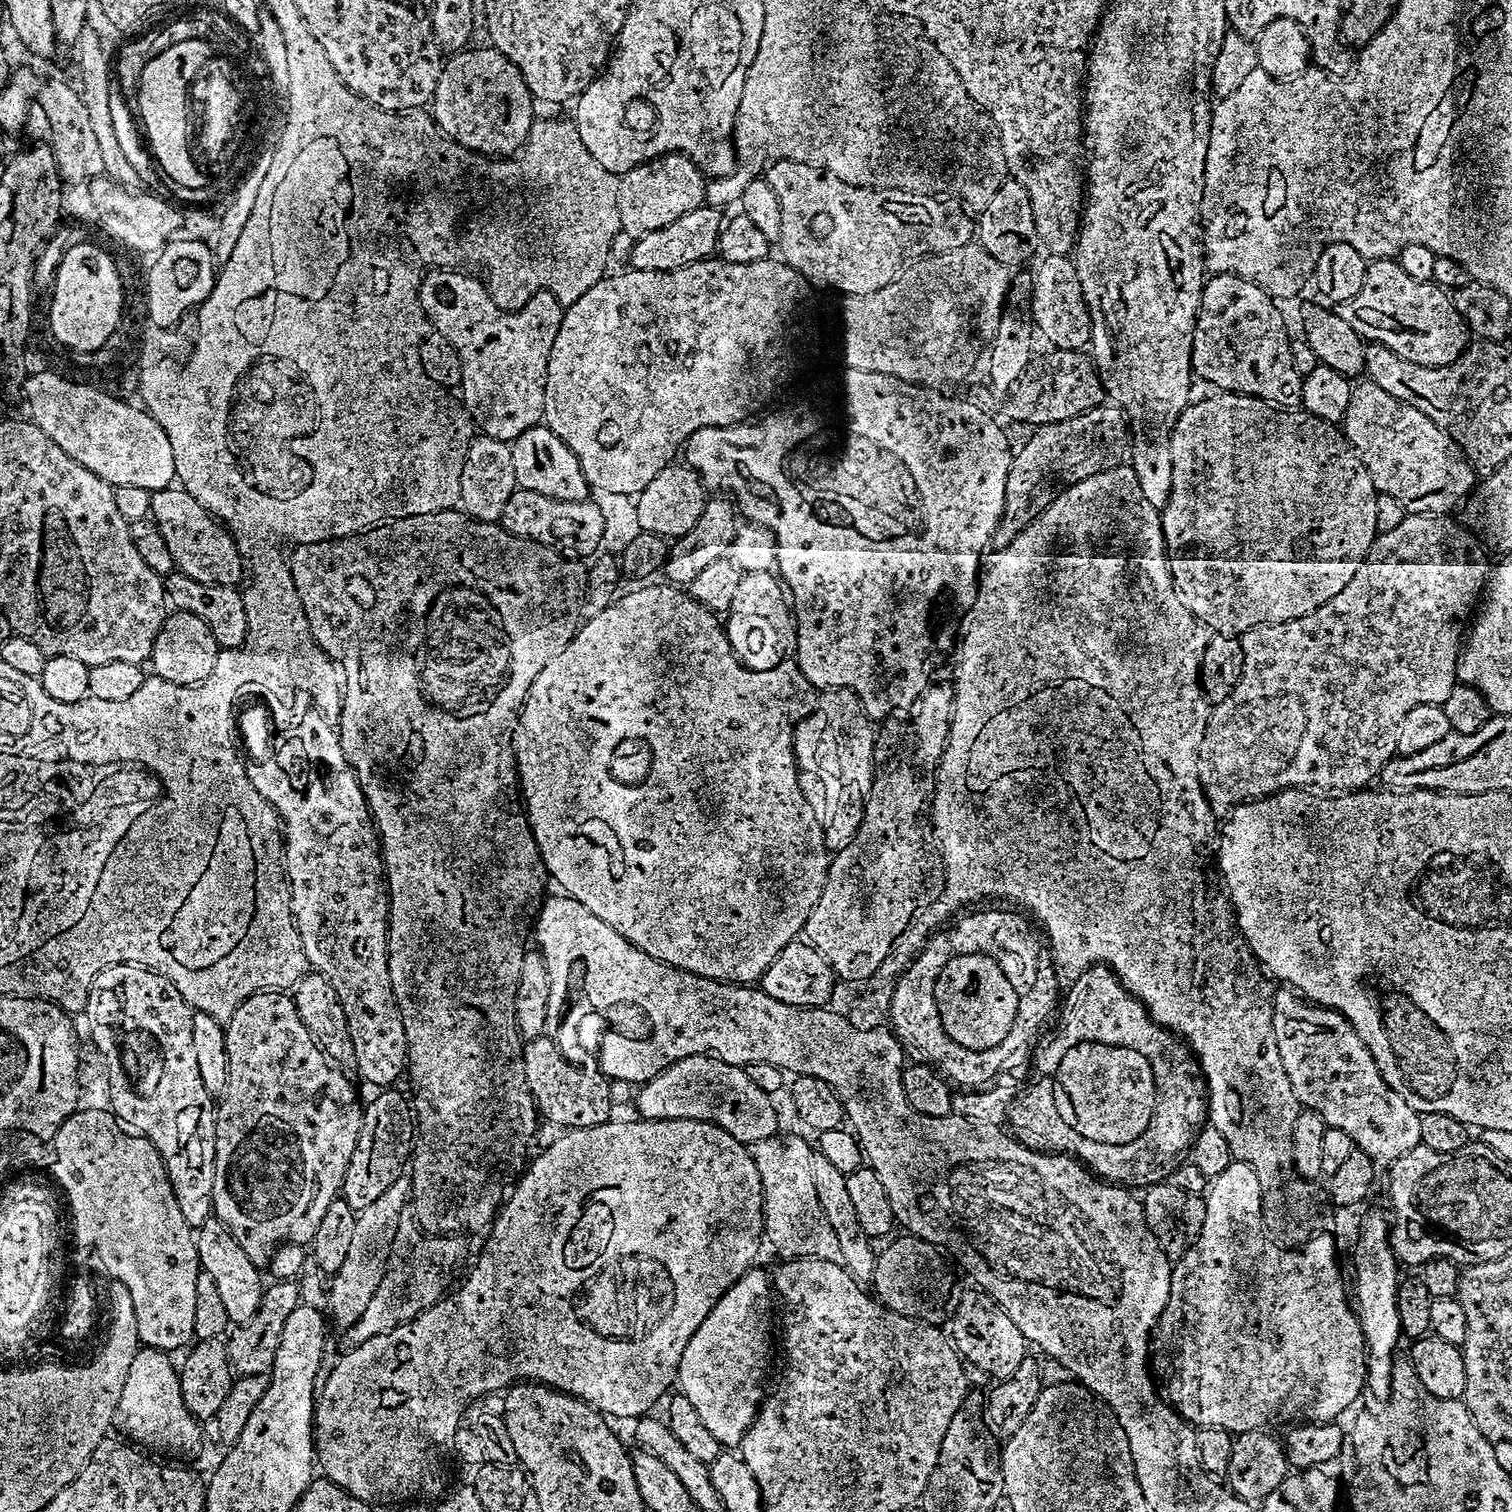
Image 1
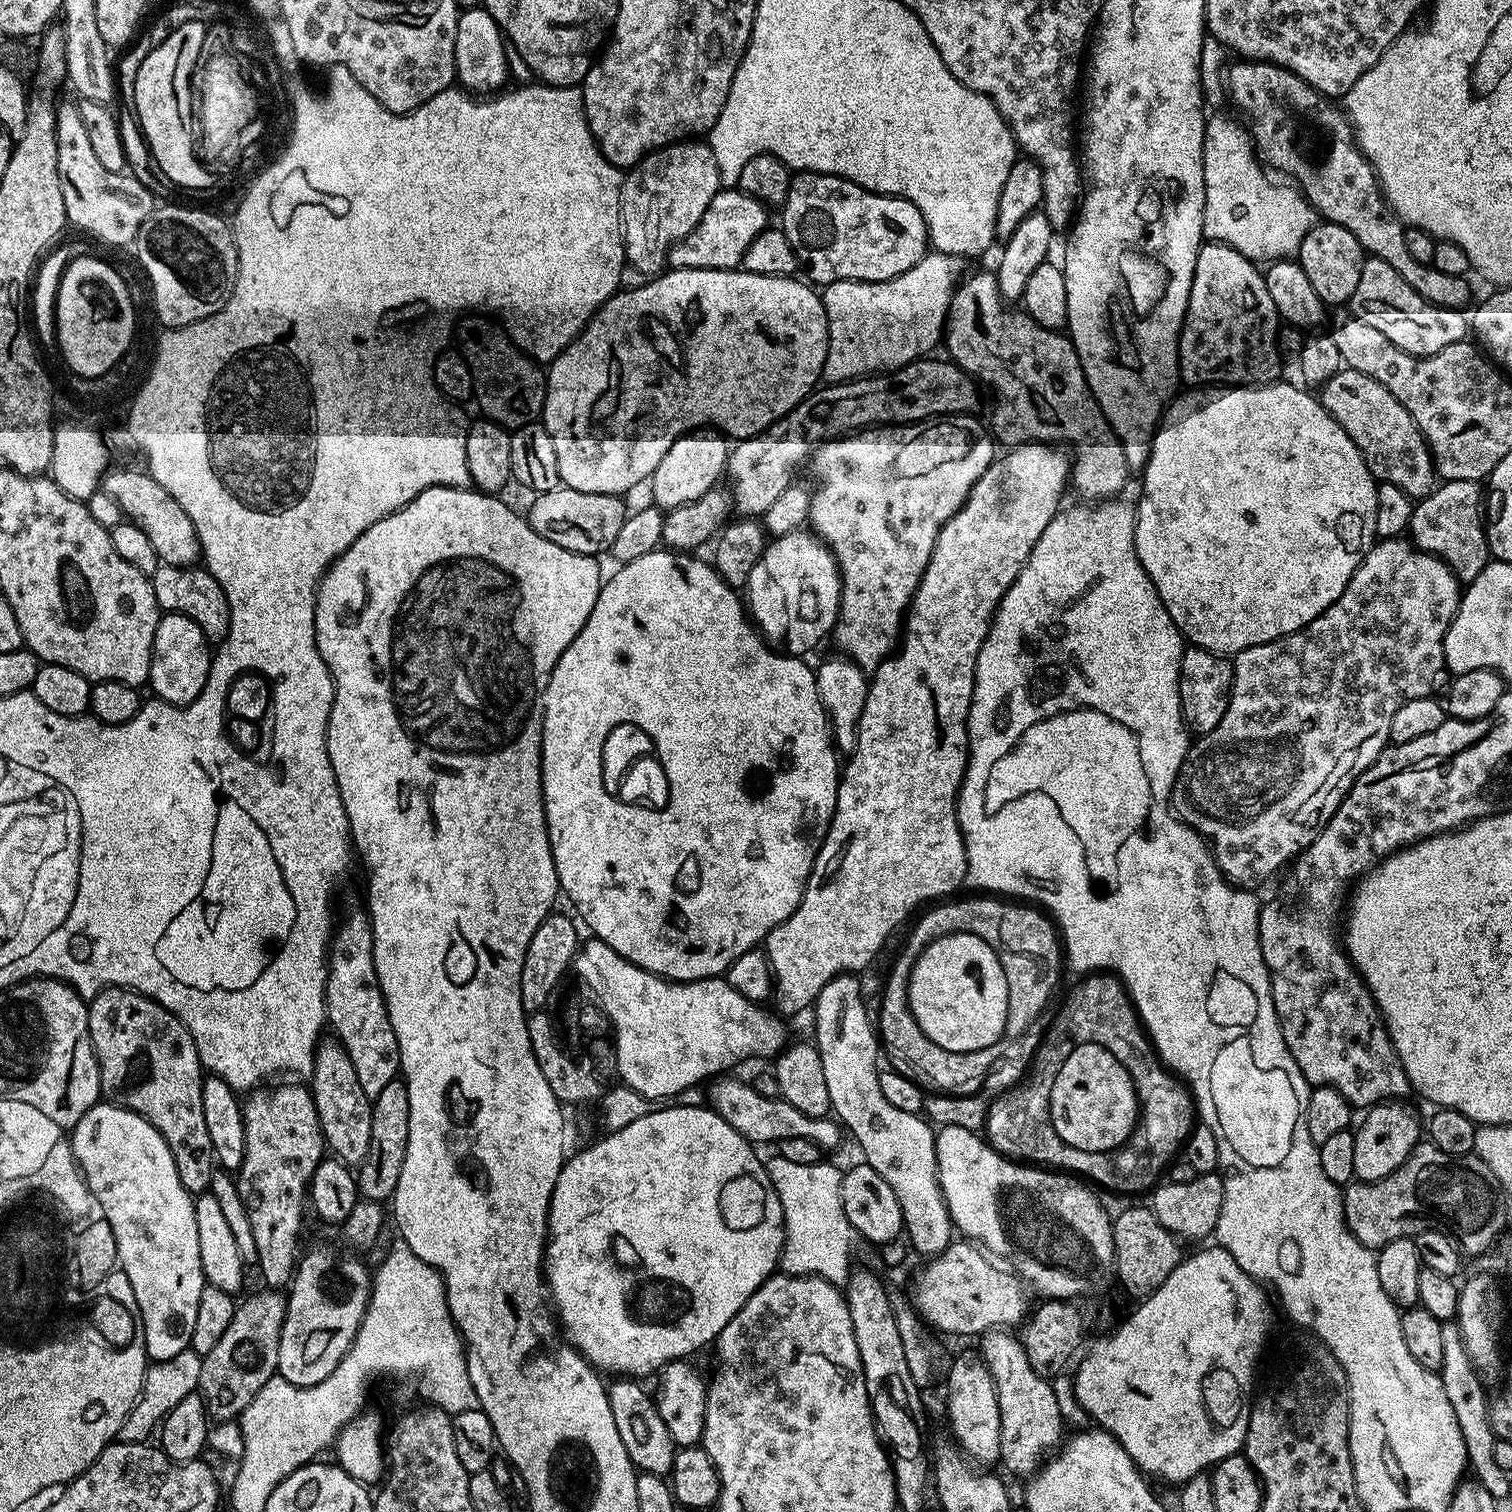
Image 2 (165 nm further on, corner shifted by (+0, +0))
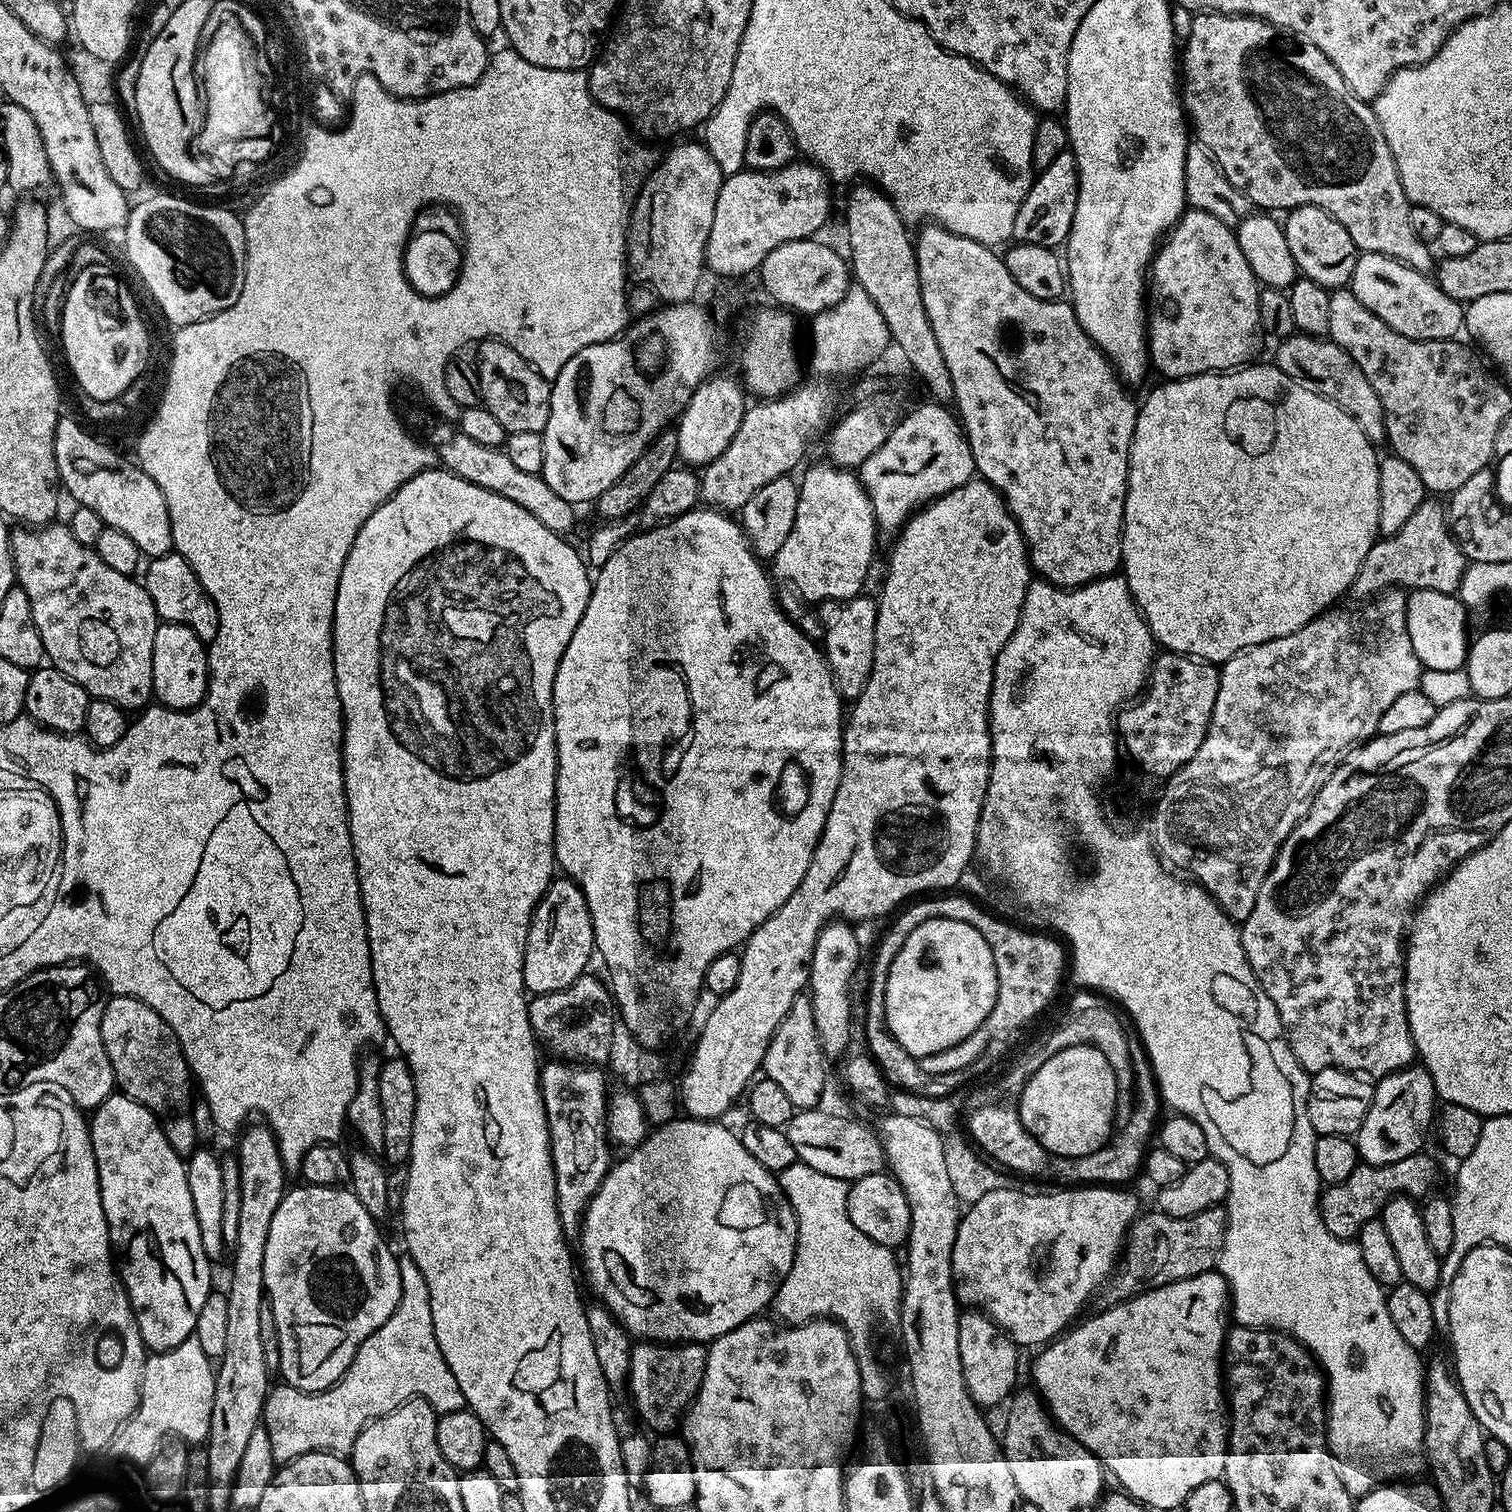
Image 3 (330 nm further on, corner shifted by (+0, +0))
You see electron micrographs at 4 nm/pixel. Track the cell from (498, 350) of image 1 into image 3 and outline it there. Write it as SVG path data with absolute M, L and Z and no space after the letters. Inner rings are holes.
M482 340L479 341L478 348L480 360L477 359L475 365L480 379L480 399L483 407L488 408L490 414L494 414L507 433L543 433L552 409L550 381L542 378L542 374L538 374L538 370L534 370L526 362L526 358L522 358L522 354L518 354L518 350L510 347L505 340Z

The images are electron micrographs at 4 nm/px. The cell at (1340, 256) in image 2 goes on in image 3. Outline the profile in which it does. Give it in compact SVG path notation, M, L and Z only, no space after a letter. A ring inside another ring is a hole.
M1318 206L1293 208L1285 216L1288 217L1283 217L1282 223L1286 246L1290 246L1290 254L1294 254L1299 275L1305 280L1318 282L1318 286L1329 290L1345 287L1354 274L1358 255L1354 238L1346 234L1346 226L1342 226L1342 222L1338 222Z

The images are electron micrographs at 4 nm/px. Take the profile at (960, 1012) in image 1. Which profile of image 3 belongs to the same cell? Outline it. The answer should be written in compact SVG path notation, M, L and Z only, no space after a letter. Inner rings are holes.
M934 918L913 930L910 938L902 942L902 950L894 954L894 962L890 962L884 991L884 1021L898 1046L911 1056L919 1058L938 1054L938 1050L958 1046L962 1038L970 1038L970 1034L986 1022L990 1010L994 1010L997 994L998 974L994 970L994 954L990 954L990 946L986 946L986 938L966 922Z

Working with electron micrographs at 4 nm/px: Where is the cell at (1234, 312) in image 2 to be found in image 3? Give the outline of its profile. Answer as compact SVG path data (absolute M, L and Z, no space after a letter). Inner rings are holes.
M1185 211L1172 231L1165 235L1152 257L1150 311L1148 313L1148 359L1151 367L1168 380L1201 376L1203 372L1227 372L1251 365L1260 352L1258 294L1261 285L1238 246L1235 231L1214 214Z

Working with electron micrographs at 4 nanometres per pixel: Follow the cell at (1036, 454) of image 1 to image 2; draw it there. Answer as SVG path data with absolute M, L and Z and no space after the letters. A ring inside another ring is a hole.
M1033 442L1030 444L1018 444L1007 449L1008 452L993 460L992 465L974 482L966 502L954 513L942 526L938 538L934 542L934 550L930 554L930 562L920 579L918 590L912 596L910 611L906 616L906 627L902 632L902 643L897 647L888 659L876 667L871 673L868 693L866 694L866 706L862 710L862 718L856 735L856 747L852 749L842 768L838 794L836 795L836 809L832 815L832 821L828 827L828 833L824 835L824 841L818 845L816 860L812 864L812 873L808 884L804 887L804 893L800 904L781 924L776 925L774 931L763 941L762 947L768 954L768 961L772 964L774 977L774 1005L777 1013L785 1017L800 1012L803 1008L813 1007L816 995L835 976L845 974L860 974L864 967L879 954L888 940L888 935L915 910L919 904L927 905L929 902L948 898L961 883L965 883L968 874L966 862L966 846L964 836L960 832L960 823L956 817L956 799L960 793L960 787L966 774L968 765L968 711L972 705L972 691L976 685L976 663L978 654L982 650L982 642L988 636L988 630L992 627L992 618L996 615L996 608L1002 602L1006 590L1018 578L1022 566L1026 566L1026 558L1034 550L1034 542L1042 538L1042 530L1050 526L1057 512L1061 511L1060 499L1064 496L1064 487L1070 484L1070 456L1064 453L1065 449L1053 446L1048 442Z

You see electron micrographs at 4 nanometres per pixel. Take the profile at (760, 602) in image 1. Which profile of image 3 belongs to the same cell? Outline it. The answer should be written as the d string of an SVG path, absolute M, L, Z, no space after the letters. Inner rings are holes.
M831 462L823 463L803 469L804 477L798 480L798 514L794 514L794 526L790 526L786 542L782 542L778 554L770 561L770 575L780 609L797 621L807 636L813 638L823 637L825 630L823 623L819 624L814 617L808 616L815 604L820 604L823 600L851 600L853 596L865 591L864 579L872 568L872 555L876 552L876 536L878 537L876 515L866 490L860 485L859 475L855 471L838 468Z

